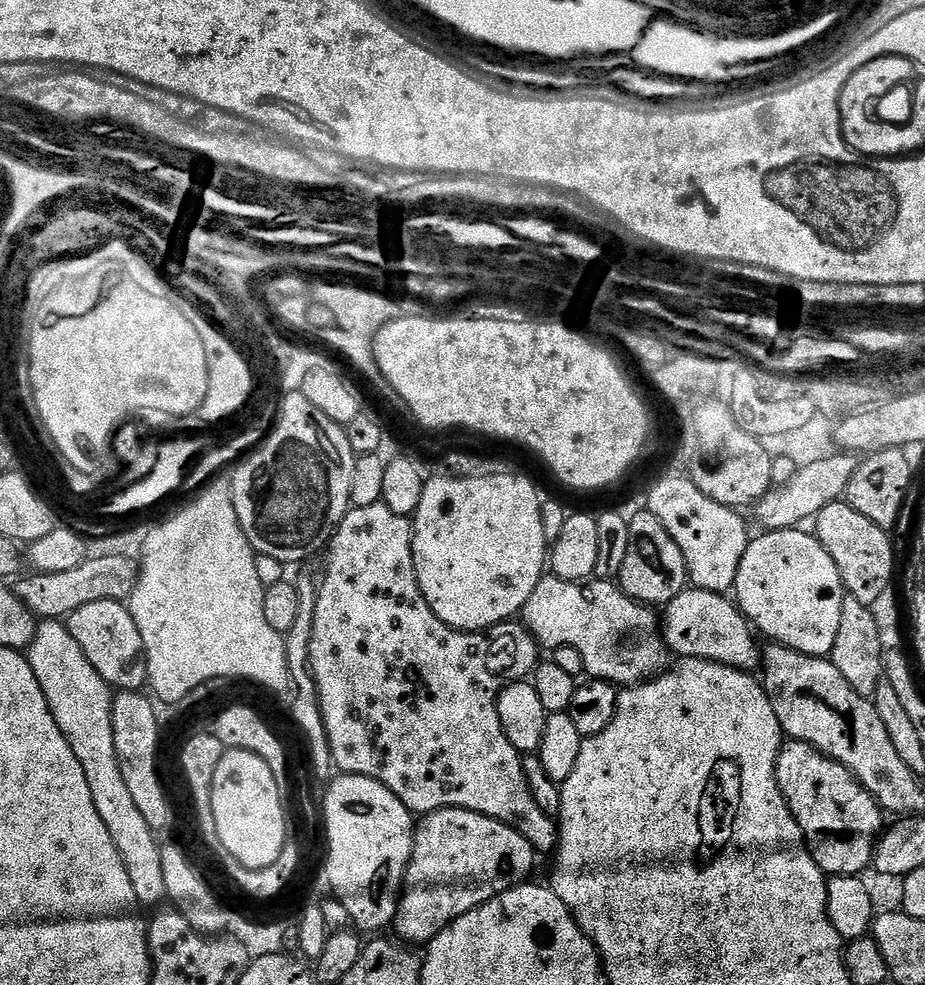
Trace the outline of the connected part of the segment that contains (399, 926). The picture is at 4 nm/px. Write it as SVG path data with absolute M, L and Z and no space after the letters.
M443 808L421 820L414 828L412 857L404 875L407 891L396 905L394 929L401 941L424 946L462 914L525 883L538 853L510 826L470 810Z

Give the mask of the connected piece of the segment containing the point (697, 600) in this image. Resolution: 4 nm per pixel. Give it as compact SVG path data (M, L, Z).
M692 586L676 595L663 612L662 635L675 657L714 661L744 671L753 671L759 665L760 648L756 646L753 629L729 597Z

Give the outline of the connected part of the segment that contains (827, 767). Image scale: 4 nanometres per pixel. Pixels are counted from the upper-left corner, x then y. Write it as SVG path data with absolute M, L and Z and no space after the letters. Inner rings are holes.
M788 740L780 745L776 781L804 835L808 852L825 877L860 876L863 868L871 865L872 853L882 832L882 809L853 778L851 770L823 756L806 742Z

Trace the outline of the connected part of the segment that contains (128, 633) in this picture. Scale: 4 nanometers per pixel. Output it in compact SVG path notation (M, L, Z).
M121 601L90 602L90 606L82 606L82 610L74 610L74 614L67 616L66 623L74 642L82 646L82 654L90 658L90 666L113 689L138 692L148 684L148 659L142 634L138 634L131 611Z

